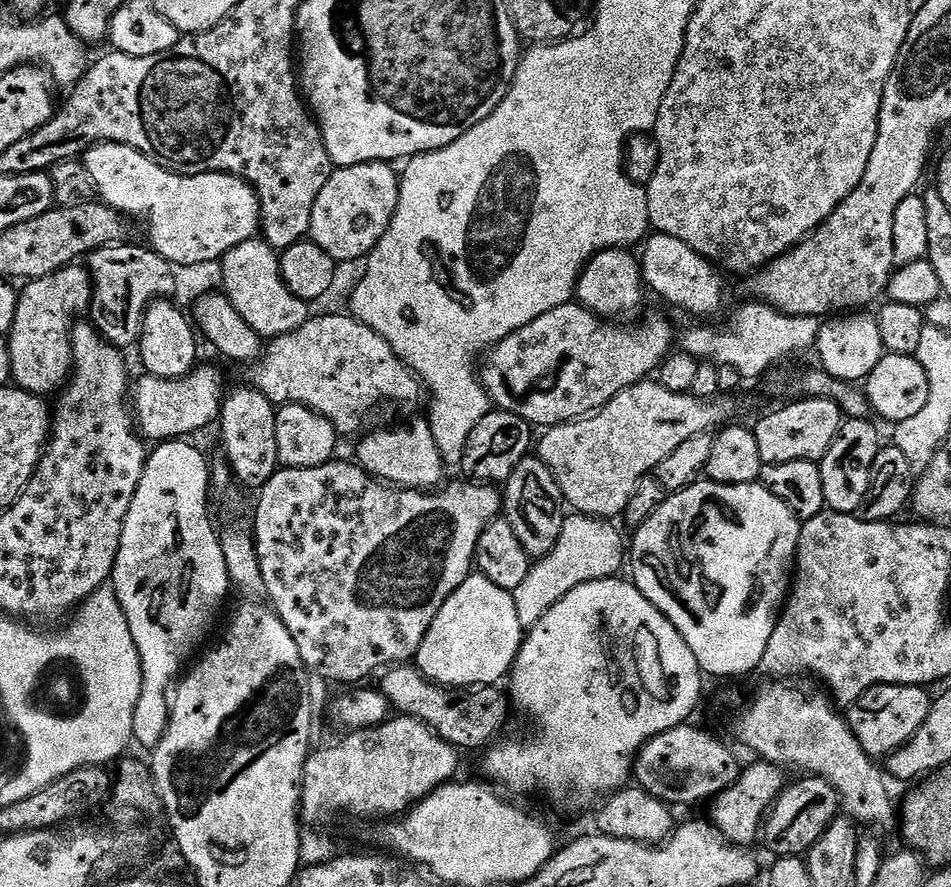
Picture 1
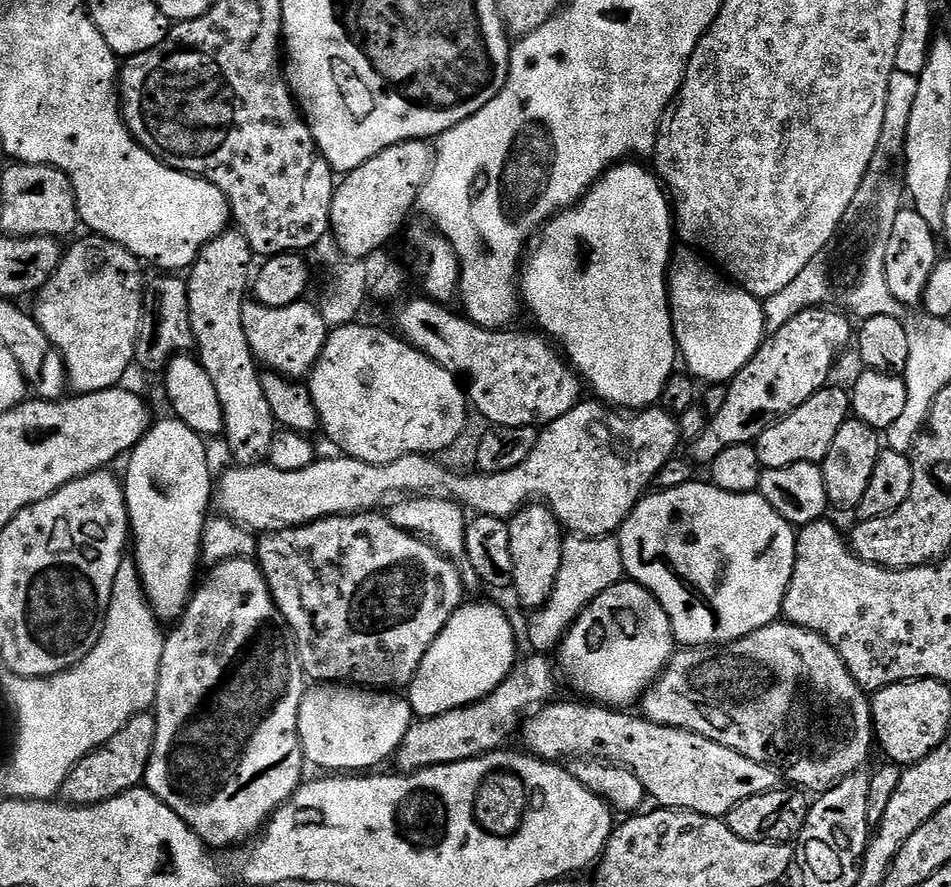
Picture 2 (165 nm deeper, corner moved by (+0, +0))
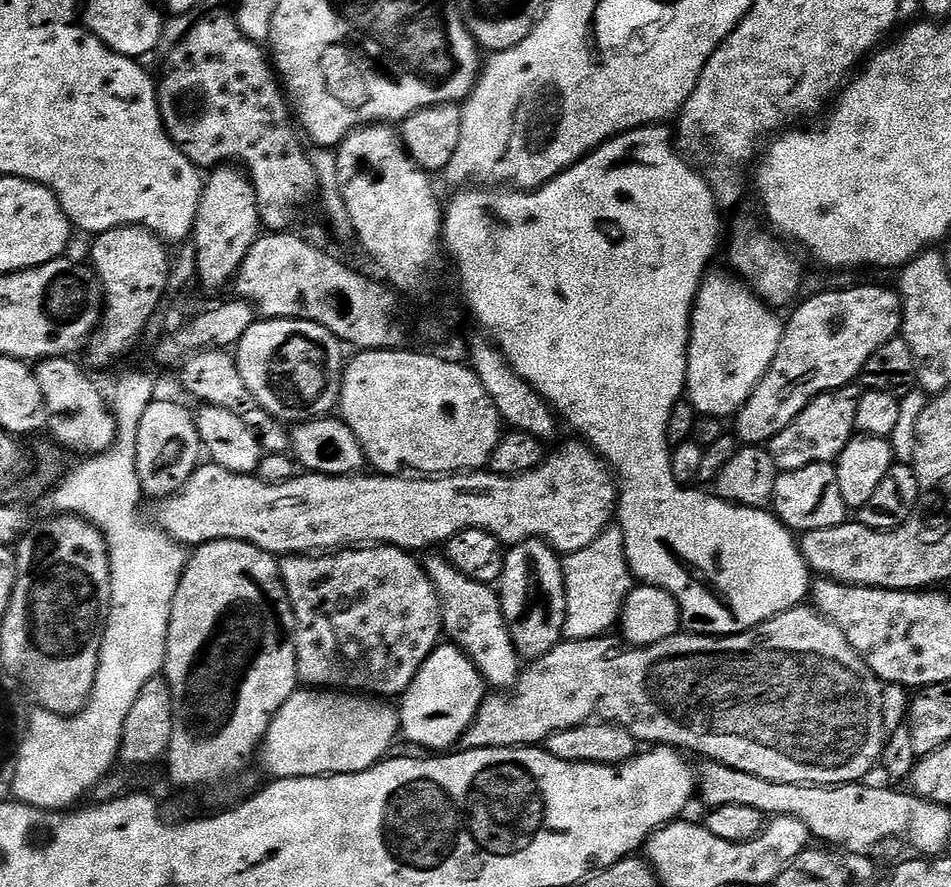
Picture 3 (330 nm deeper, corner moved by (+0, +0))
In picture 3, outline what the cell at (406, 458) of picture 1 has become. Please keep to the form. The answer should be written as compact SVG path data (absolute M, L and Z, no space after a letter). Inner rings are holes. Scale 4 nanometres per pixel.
M442 554L423 557L424 573L430 578L440 599L440 622L445 637L474 662L485 685L492 690L511 690L522 671L522 657L512 645L510 630L504 621L499 591L491 584L474 582L454 570Z

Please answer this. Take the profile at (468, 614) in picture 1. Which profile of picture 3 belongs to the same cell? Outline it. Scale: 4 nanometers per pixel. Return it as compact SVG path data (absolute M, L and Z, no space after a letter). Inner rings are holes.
M451 642L441 643L429 654L426 662L422 662L414 682L410 682L404 695L399 697L398 711L403 739L408 739L410 743L417 744L420 748L432 748L428 750L436 754L455 749L463 741L466 730L474 722L485 695L484 679L481 678L480 672L469 656Z

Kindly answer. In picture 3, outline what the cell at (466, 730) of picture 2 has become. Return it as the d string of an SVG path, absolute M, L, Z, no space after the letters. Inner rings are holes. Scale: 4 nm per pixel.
M812 606L792 608L789 612L778 614L766 622L762 622L749 632L739 632L733 636L698 636L695 634L677 634L666 638L657 644L647 644L645 648L629 647L624 652L625 645L619 639L608 640L607 635L593 640L564 640L556 644L542 658L531 661L521 671L518 682L511 690L496 690L485 695L480 703L474 722L466 730L462 741L467 750L482 750L483 748L523 748L525 746L540 746L554 735L567 728L577 728L580 724L589 723L593 717L609 724L619 724L630 734L634 734L637 742L648 746L671 746L685 753L697 752L709 761L725 764L734 770L742 770L746 774L754 774L754 778L766 778L770 782L790 782L791 784L855 784L863 781L864 776L872 767L881 763L884 754L886 733L882 726L882 690L884 684L872 673L870 666L846 642L846 634L838 630L838 626L830 623Z

